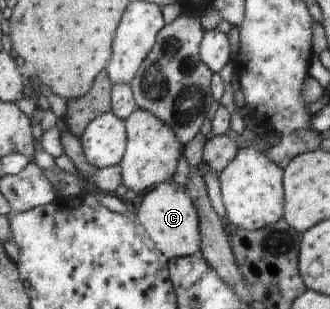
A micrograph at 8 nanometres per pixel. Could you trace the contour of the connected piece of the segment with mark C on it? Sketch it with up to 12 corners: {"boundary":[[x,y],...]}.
{"boundary":[[186,186],[149,189],[135,210],[169,260],[200,250]]}

